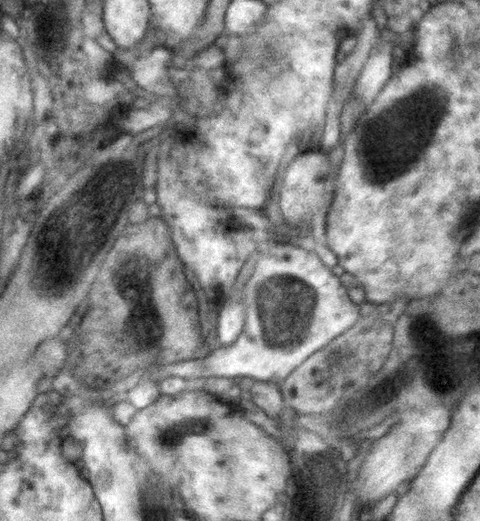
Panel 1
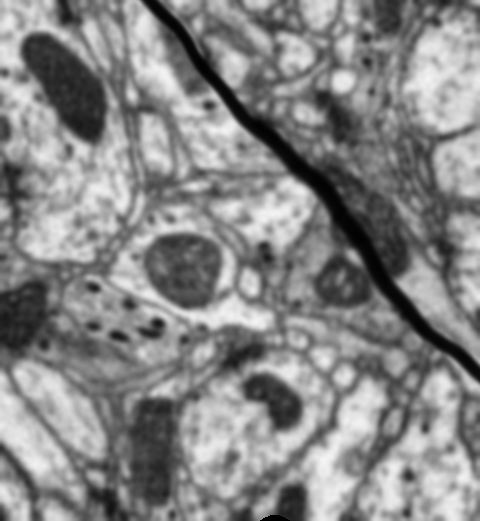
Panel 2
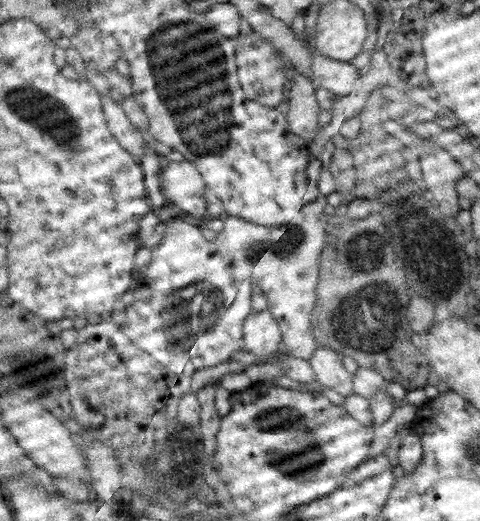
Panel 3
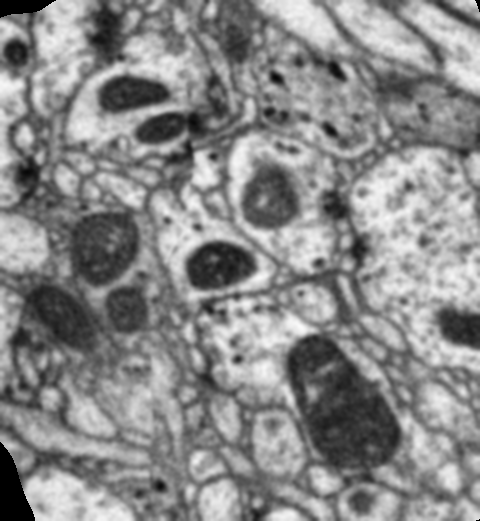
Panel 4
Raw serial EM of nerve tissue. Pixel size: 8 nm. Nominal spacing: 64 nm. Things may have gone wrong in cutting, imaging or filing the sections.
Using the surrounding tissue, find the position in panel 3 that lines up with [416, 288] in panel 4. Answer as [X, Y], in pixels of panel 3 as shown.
[83, 169]

